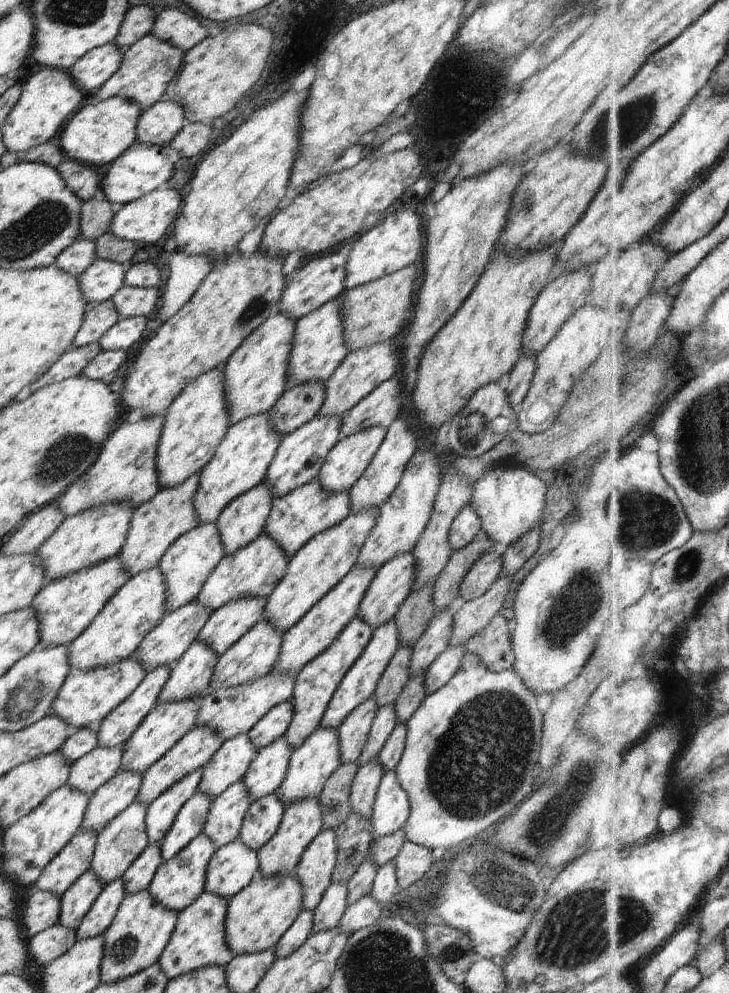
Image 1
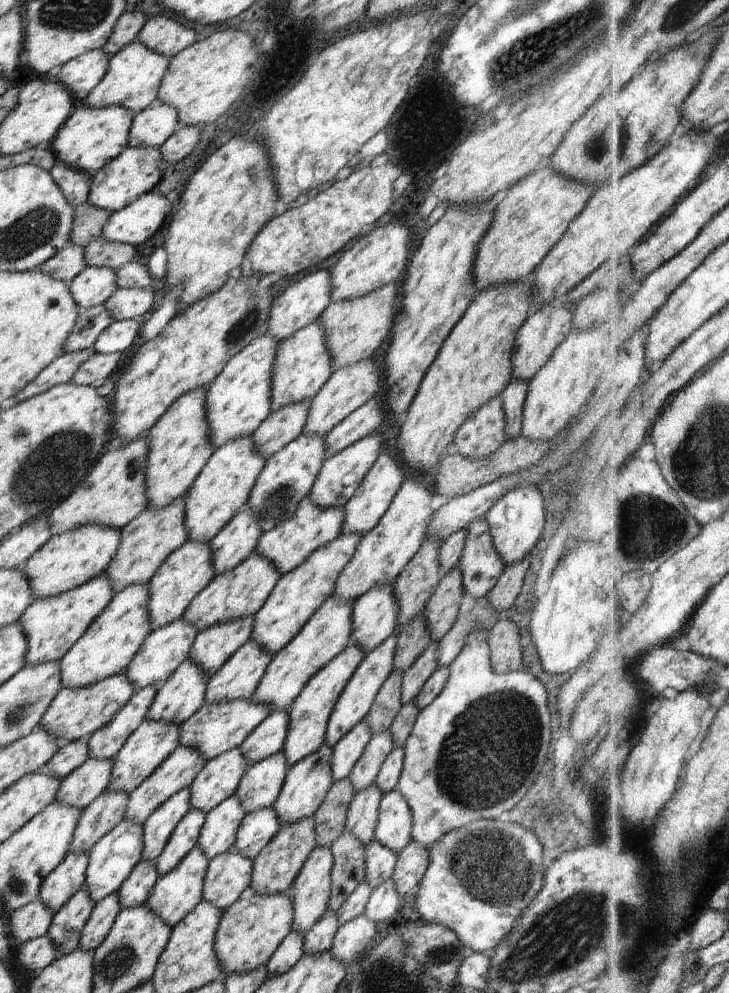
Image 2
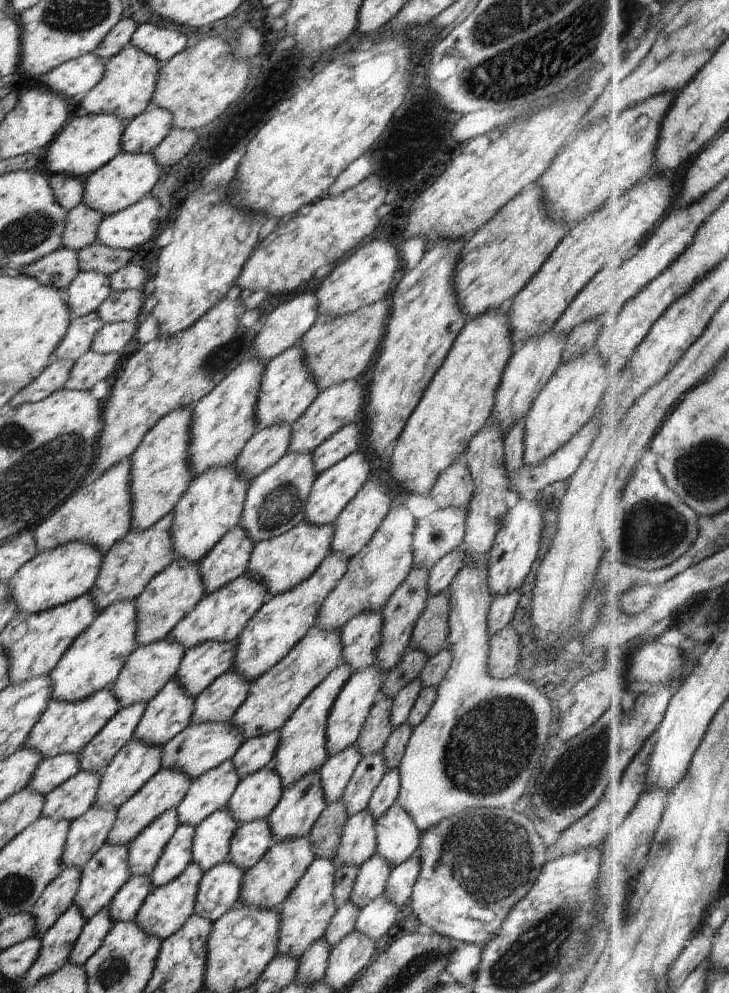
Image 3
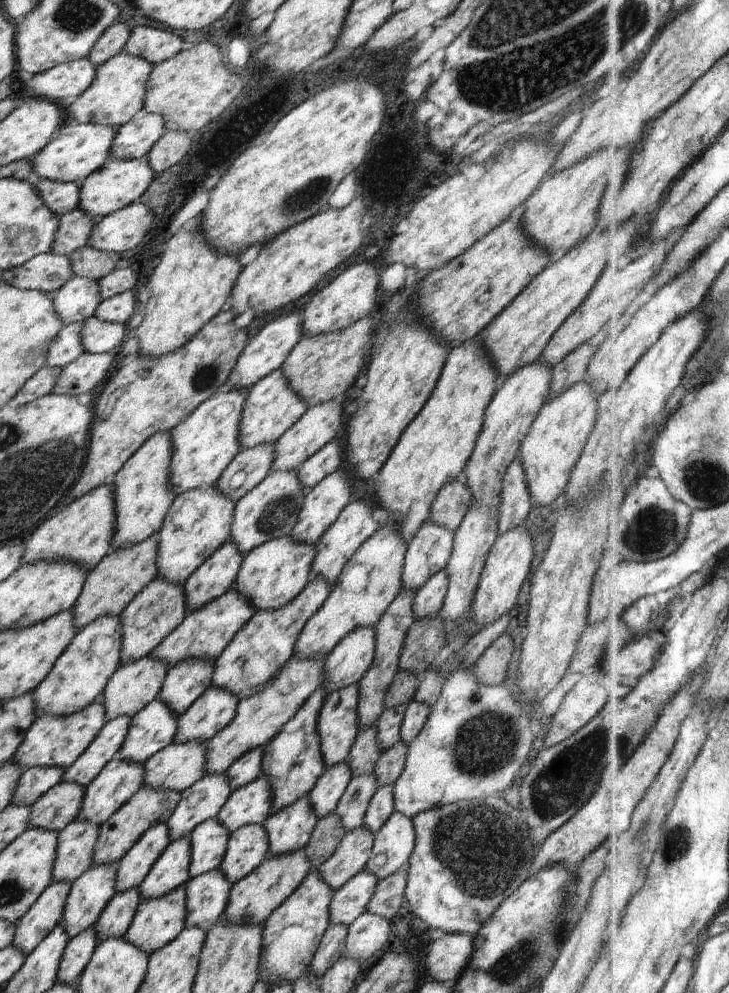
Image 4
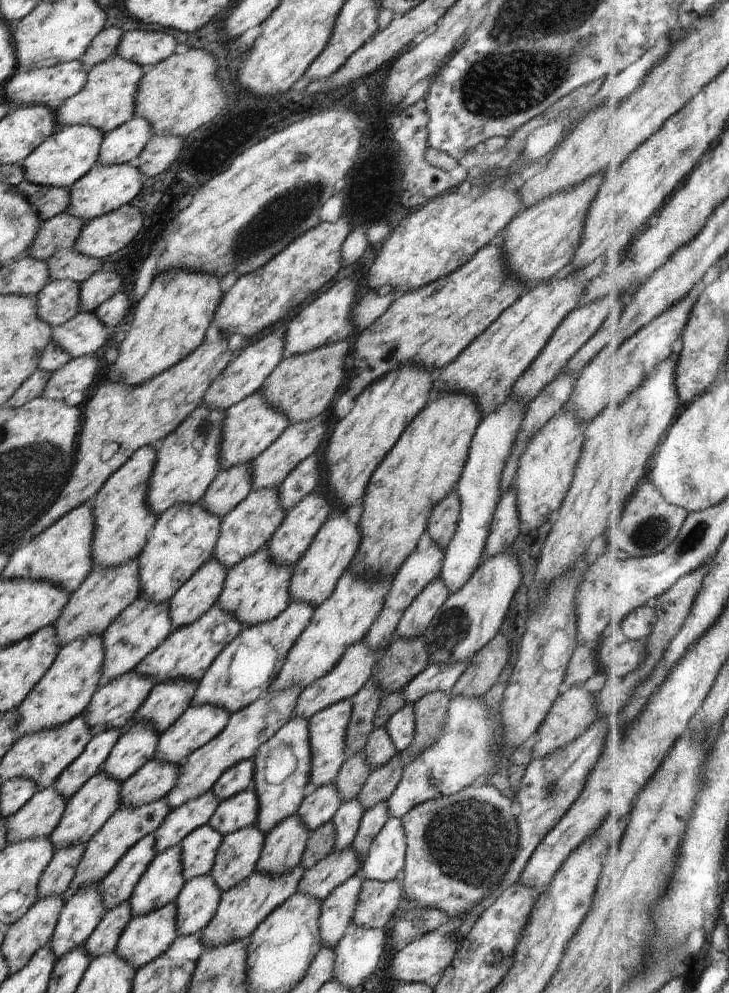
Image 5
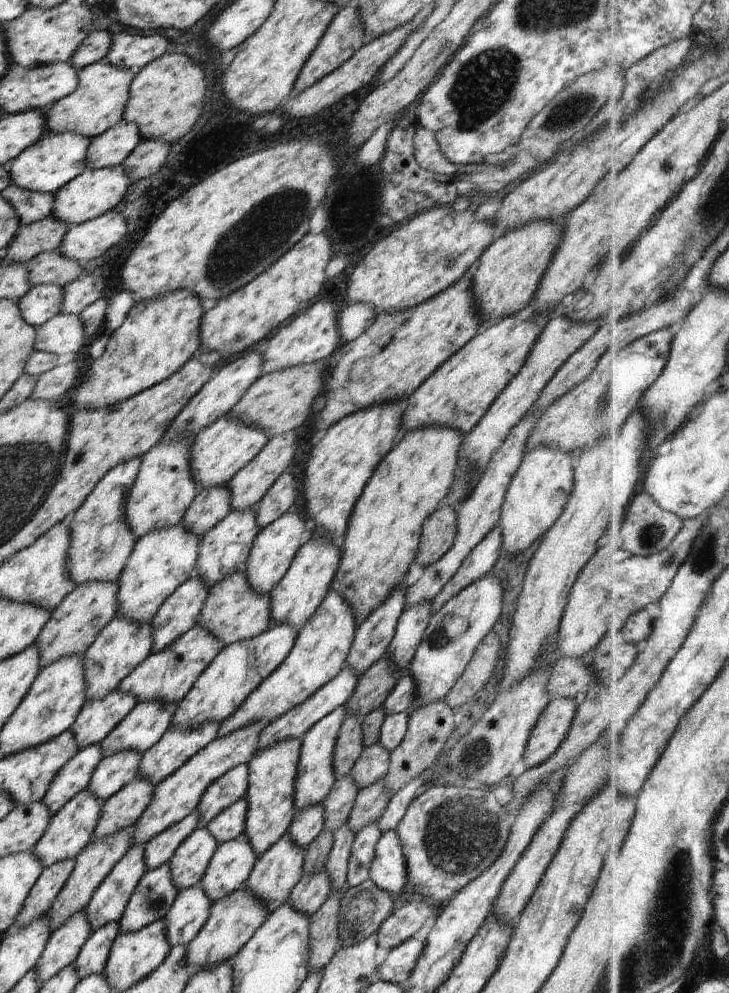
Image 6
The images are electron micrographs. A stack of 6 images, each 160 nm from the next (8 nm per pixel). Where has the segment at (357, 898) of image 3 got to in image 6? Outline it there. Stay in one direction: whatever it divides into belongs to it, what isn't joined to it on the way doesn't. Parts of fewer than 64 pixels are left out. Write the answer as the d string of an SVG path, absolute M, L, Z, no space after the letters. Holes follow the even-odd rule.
M348 886L342 891L338 891L337 893L331 894L327 899L326 902L322 903L322 906L309 918L309 955L307 958L307 963L310 970L314 971L321 971L331 960L334 956L334 953L340 948L340 940L338 931L340 930L339 924L339 910L340 910L340 899L343 897L345 890L348 889Z

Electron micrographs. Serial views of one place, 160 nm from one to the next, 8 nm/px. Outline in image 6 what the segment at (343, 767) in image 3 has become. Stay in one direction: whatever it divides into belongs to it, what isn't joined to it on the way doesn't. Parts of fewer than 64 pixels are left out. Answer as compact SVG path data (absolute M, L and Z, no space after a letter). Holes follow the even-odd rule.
M323 803L302 810L298 809L295 811L287 834L295 845L305 850L325 828L324 821Z

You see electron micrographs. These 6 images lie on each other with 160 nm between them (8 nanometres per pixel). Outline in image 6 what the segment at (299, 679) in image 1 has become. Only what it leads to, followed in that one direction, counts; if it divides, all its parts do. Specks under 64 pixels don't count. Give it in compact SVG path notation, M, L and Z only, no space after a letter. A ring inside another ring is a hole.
M298 739L281 741L274 747L261 750L246 764L248 786L244 798L247 801L247 813L243 837L253 848L256 860L287 834L290 823L293 821L296 811L293 804L295 794L293 780L300 747L301 741Z

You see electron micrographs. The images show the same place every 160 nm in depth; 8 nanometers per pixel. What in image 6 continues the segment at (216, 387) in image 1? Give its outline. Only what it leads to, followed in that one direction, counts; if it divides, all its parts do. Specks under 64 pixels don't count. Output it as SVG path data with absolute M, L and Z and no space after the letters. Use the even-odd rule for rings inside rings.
M133 458L109 470L90 491L82 507L70 519L70 548L66 570L75 586L84 582L116 583L124 570L137 538L125 523L127 494L141 467L141 458Z

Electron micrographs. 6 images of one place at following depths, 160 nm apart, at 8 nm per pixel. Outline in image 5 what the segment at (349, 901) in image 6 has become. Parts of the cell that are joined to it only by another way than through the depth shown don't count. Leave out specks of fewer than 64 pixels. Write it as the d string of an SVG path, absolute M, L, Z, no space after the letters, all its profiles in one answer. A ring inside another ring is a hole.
M366 879L356 902L352 927L385 929L404 898L401 880L377 882Z

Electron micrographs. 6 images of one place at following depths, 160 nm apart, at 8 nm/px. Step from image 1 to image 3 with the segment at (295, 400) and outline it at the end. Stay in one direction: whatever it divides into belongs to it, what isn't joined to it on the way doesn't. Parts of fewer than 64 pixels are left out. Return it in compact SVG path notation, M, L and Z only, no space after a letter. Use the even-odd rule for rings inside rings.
M274 424L268 428L257 431L248 442L236 462L242 478L253 480L260 476L264 470L274 466L290 448L292 425Z

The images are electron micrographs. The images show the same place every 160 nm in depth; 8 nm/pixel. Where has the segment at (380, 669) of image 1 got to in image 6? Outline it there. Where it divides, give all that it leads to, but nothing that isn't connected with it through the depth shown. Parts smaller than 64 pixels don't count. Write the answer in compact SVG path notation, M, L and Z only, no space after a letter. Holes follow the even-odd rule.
M345 706L338 707L334 712L331 712L328 716L314 724L304 736L301 736L299 759L297 760L295 779L293 780L295 787L293 804L296 810L302 810L324 802L330 789L334 786L336 778L332 764L332 755L339 728L342 726L345 718Z

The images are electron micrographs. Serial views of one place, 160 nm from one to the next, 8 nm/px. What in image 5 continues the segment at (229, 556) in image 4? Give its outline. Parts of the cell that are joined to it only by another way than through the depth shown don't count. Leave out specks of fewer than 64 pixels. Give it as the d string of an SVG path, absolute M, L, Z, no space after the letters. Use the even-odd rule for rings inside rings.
M211 557L168 601L172 627L188 626L213 608L222 594L226 576L228 568Z

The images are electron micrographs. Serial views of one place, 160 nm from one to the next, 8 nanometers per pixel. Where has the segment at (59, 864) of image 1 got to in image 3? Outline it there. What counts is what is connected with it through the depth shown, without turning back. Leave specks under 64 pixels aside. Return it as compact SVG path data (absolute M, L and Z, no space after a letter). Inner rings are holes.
M64 866L62 872L46 886L31 913L36 920L37 938L42 939L42 934L72 906L81 874L82 870L78 866Z

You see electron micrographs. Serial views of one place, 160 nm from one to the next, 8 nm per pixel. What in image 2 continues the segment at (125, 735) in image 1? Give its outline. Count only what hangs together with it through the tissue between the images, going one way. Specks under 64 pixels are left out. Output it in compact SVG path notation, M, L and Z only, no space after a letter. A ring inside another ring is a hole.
M150 684L135 692L128 703L106 724L96 730L88 740L89 758L113 758L124 746L130 734L146 719L154 701L158 685Z

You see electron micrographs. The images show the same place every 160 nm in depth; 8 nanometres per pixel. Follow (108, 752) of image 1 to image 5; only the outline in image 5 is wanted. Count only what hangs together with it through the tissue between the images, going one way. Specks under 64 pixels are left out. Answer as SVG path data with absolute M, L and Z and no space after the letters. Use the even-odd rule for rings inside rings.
M53 786L38 791L16 814L6 818L8 844L28 838L49 838L66 810L68 798L60 796Z

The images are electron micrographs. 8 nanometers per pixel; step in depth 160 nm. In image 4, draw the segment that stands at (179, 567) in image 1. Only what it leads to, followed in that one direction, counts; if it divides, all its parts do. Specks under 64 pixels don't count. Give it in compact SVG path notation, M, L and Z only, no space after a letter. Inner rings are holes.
M160 578L152 581L132 602L119 614L121 623L121 663L128 663L148 657L162 640L183 621L185 612L185 593L183 585L170 585Z

